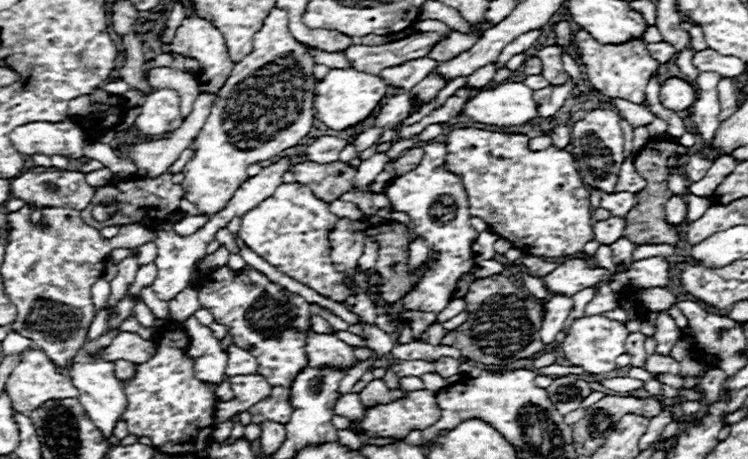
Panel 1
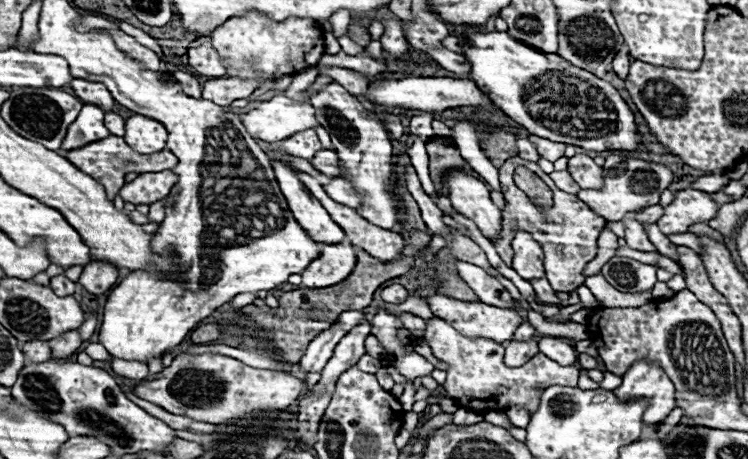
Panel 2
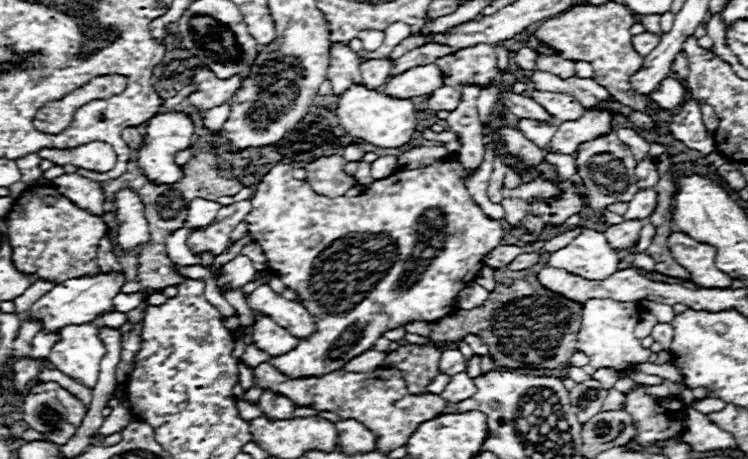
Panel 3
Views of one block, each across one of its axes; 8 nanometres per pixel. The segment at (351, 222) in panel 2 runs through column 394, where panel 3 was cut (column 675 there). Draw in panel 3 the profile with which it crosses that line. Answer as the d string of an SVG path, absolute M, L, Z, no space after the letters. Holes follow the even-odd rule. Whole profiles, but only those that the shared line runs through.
M672 232L668 238L668 248L672 258L690 272L690 282L702 288L730 288L732 280L728 274L716 268L716 248L704 242L696 242L694 238Z

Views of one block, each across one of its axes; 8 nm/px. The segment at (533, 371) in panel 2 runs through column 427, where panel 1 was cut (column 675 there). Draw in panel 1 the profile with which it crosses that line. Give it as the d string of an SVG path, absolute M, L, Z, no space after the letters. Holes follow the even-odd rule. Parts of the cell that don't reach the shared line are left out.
M660 312L658 318L656 318L656 334L654 334L654 340L658 342L656 346L656 352L658 354L670 354L672 346L680 340L680 332L676 328L676 322L674 318L670 318L666 312Z

